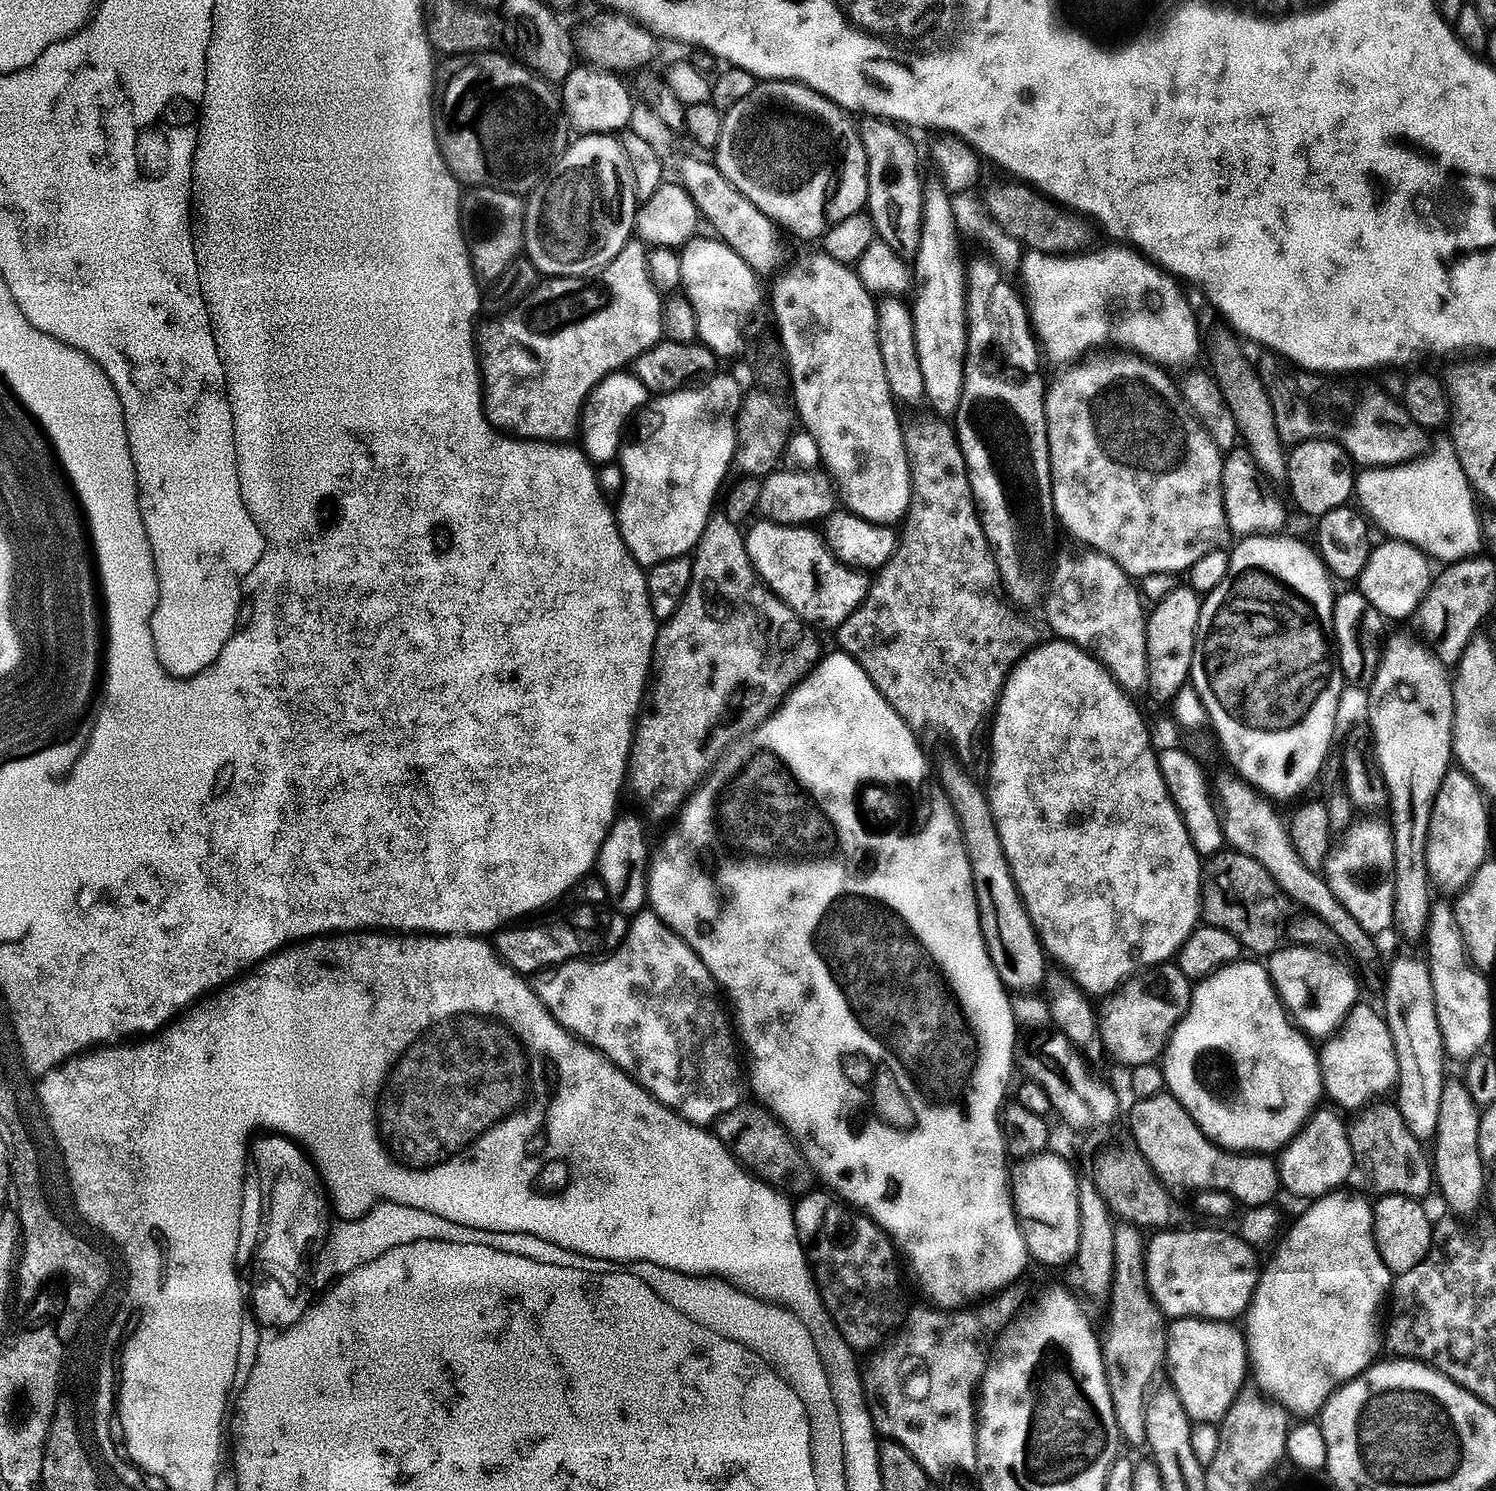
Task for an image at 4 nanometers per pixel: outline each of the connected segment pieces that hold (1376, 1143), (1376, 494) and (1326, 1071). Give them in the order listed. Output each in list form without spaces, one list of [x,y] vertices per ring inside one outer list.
[[[1392,1110],[1389,1116],[1380,1116],[1377,1120],[1372,1120],[1369,1124],[1360,1124],[1357,1128],[1351,1129],[1350,1135],[1354,1141],[1356,1155],[1359,1157],[1364,1152],[1372,1150],[1382,1150],[1386,1144],[1394,1144],[1392,1156],[1390,1158],[1358,1158],[1361,1169],[1370,1166],[1370,1171],[1366,1173],[1367,1179],[1372,1179],[1386,1196],[1410,1196],[1413,1198],[1425,1198],[1434,1192],[1434,1164],[1424,1153],[1422,1145],[1416,1141],[1416,1136],[1404,1125],[1405,1117],[1399,1111]]]
[[[1449,452],[1441,456],[1434,454],[1419,462],[1401,464],[1399,468],[1370,468],[1361,471],[1356,482],[1354,496],[1357,501],[1360,499],[1359,507],[1365,517],[1388,535],[1385,537],[1401,544],[1412,544],[1429,558],[1435,557],[1435,552],[1442,551],[1444,544],[1448,548],[1466,547],[1468,539],[1480,532],[1480,516],[1476,513],[1478,497],[1460,461]]]
[[[1355,1006],[1343,1030],[1321,1053],[1325,1093],[1346,1110],[1364,1107],[1384,1088],[1384,1064],[1394,1050],[1394,1038],[1387,1024],[1368,1006]]]

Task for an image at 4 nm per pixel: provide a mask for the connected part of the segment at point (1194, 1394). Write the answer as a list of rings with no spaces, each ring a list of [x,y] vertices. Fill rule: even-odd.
[[[1173,1319],[1167,1329],[1167,1367],[1172,1367],[1171,1387],[1180,1396],[1180,1404],[1192,1422],[1216,1424],[1245,1391],[1250,1353],[1245,1333],[1219,1320]]]

